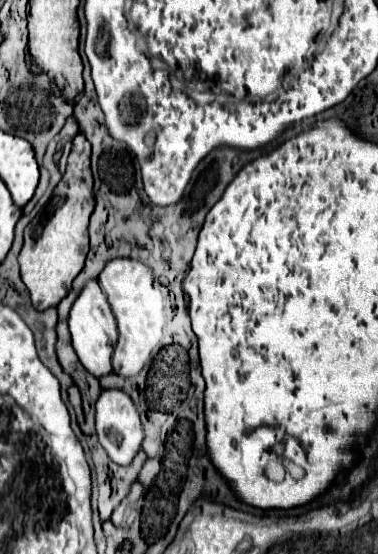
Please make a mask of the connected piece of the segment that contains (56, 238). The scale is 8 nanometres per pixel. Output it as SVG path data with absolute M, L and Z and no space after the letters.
M77 133L73 139L73 149L69 153L67 171L59 185L53 191L49 203L53 205L51 217L47 219L41 235L33 243L25 243L19 255L21 279L31 293L33 307L37 311L45 311L55 307L71 289L73 279L79 275L85 263L85 255L89 251L89 217L95 209L93 195L93 175L91 175L91 145L83 133Z

